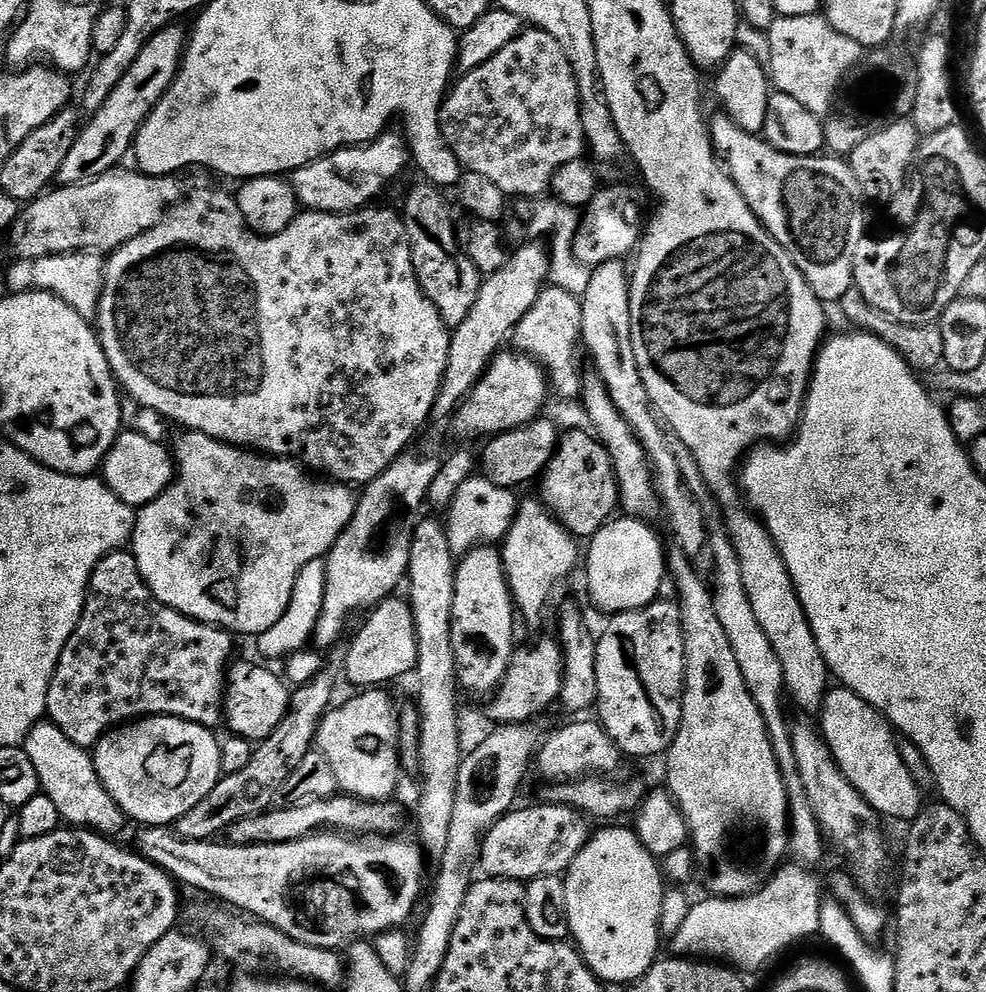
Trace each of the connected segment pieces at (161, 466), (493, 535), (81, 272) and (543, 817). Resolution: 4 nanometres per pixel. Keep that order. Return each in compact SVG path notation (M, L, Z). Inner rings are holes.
M128 430L121 431L117 436L102 465L102 479L108 485L108 489L134 510L142 509L154 502L154 498L158 498L172 485L175 475L176 464L169 449L167 452L158 441L151 440L140 432Z
M473 474L469 480L458 486L452 503L446 509L446 527L450 550L455 554L469 552L481 542L500 542L507 536L512 520L516 516L518 496L511 488L494 486L483 474Z
M91 250L87 252L63 252L57 256L43 256L37 260L16 260L8 268L7 291L12 294L17 292L49 292L62 298L62 302L66 302L66 306L78 310L78 314L82 314L84 320L92 322L95 321L96 312L100 308L100 295L104 289L105 263L103 255Z
M536 804L533 808L517 807L497 820L480 841L478 868L485 877L497 880L519 880L527 882L543 876L559 876L567 873L574 858L582 850L590 835L589 821L584 813L576 811L570 804Z

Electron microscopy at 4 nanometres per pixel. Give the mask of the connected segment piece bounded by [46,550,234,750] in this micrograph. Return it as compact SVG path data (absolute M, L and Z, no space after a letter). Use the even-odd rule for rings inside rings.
M131 551L112 552L94 566L82 618L74 634L70 634L62 658L58 658L48 691L47 719L58 726L74 746L89 750L95 749L96 743L113 728L145 716L177 716L215 729L216 723L224 720L224 690L226 673L233 659L232 640L233 633L215 624L191 620L158 602L142 578Z

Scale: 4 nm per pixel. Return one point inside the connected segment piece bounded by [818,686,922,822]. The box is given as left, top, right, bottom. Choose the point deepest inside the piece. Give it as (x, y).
(863, 743)

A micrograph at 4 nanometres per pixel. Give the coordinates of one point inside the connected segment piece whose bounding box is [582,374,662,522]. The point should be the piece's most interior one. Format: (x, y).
(636, 494)

